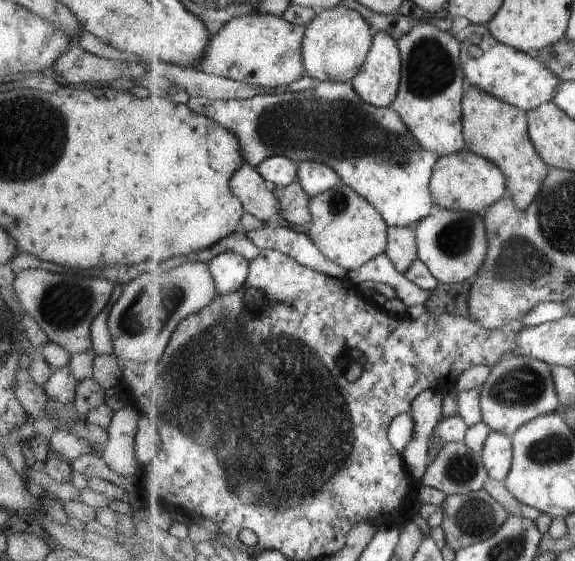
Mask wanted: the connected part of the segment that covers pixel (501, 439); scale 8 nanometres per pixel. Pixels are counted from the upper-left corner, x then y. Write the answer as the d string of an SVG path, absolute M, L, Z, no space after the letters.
M496 430L488 438L483 454L492 478L505 482L509 478L515 462L513 438Z

